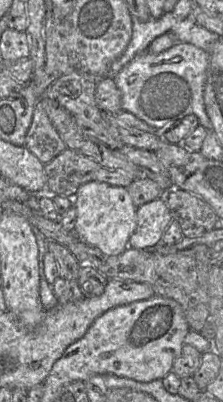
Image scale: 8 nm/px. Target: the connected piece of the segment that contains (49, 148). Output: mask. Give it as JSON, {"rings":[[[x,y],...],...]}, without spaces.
{"rings":[[[41,100],[35,106],[32,123],[26,135],[25,147],[42,164],[50,162],[67,148],[52,125]]]}

